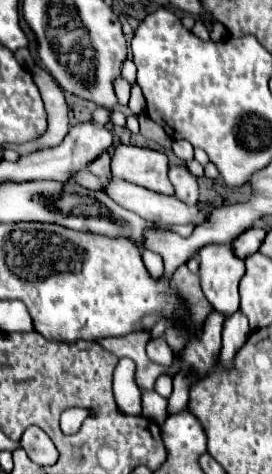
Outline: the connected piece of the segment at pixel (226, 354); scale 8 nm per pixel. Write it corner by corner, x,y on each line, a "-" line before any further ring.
236,312
232,318
226,318
224,330
222,330
220,360
232,362
236,358
236,352
246,344
248,334
250,334
250,328
248,328
248,318
244,318
244,314

